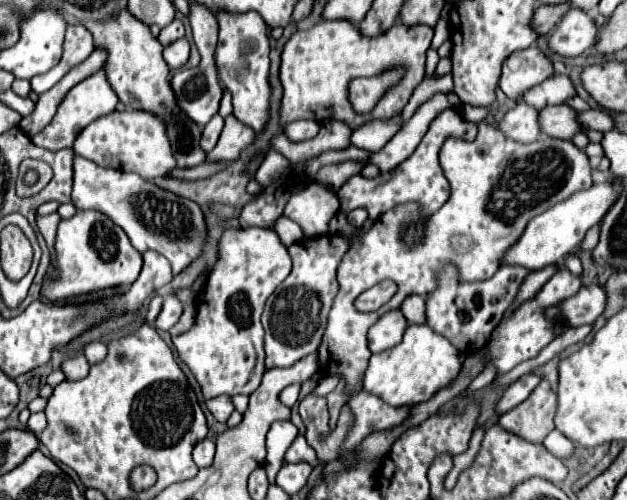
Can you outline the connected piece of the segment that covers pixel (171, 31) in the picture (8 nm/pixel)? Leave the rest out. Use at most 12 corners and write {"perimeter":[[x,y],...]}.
{"perimeter":[[171,21],[161,31],[161,45],[167,47],[185,35],[181,21]]}

